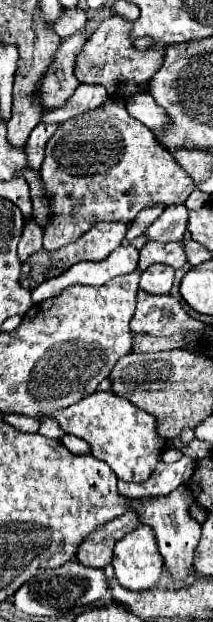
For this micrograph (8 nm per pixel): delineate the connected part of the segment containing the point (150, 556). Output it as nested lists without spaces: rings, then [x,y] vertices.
[[[139,525],[125,539],[117,541],[113,551],[113,569],[117,581],[129,591],[147,591],[157,585],[163,561],[157,553],[157,541],[147,525]]]

